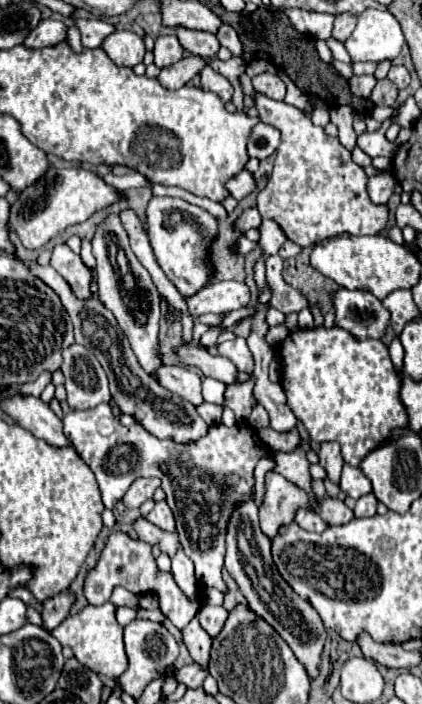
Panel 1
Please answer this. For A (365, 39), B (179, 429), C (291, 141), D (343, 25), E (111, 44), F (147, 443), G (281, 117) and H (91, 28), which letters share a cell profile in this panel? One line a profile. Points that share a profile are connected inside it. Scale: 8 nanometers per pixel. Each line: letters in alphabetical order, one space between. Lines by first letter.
A
B
C G
D
E
F
H

